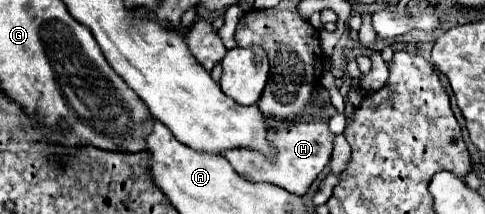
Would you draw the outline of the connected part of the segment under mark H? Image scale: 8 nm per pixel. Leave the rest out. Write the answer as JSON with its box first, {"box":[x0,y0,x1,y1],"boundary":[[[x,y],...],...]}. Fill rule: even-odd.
{"box":[224,106,334,196],"boundary":[[[326,106],[322,112],[322,120],[318,122],[298,122],[298,124],[288,124],[282,130],[270,128],[268,132],[268,140],[278,148],[278,158],[276,162],[268,162],[260,152],[248,150],[248,148],[236,148],[236,150],[228,150],[228,154],[224,152],[224,156],[228,158],[228,162],[232,164],[232,168],[246,180],[250,182],[268,182],[268,184],[276,184],[292,194],[302,196],[310,184],[316,180],[316,176],[324,170],[324,166],[328,164],[330,156],[332,156],[332,140],[334,134],[328,130],[328,118],[334,116],[334,106]]]}

